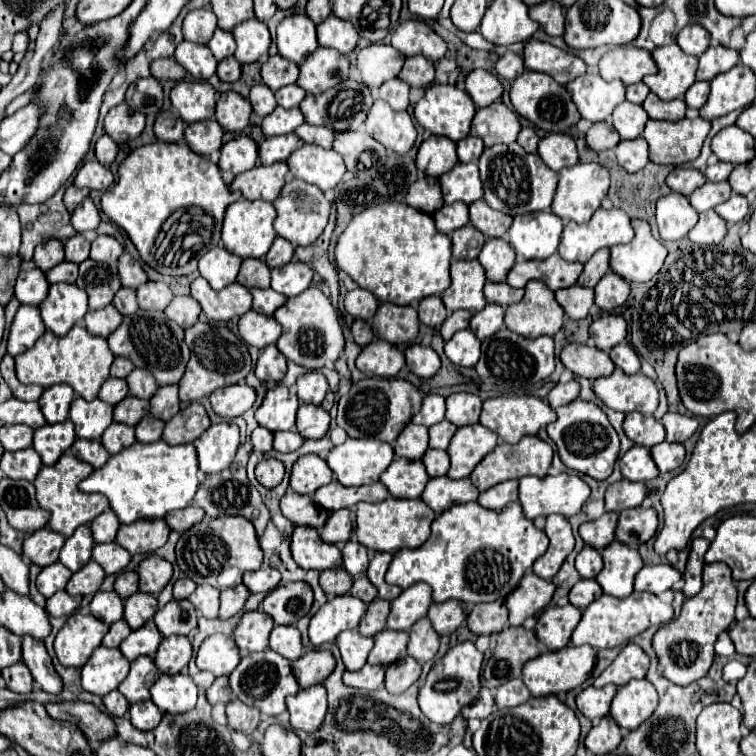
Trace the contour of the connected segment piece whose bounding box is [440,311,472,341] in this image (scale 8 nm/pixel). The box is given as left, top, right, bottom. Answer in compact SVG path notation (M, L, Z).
M454 311L452 315L448 315L442 325L442 331L440 331L444 341L448 341L456 331L466 329L470 325L470 319L472 319L472 313L468 313L468 311Z

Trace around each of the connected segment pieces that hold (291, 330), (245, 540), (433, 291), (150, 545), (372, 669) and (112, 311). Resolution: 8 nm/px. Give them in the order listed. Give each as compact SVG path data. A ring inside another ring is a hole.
M310 285L300 297L290 297L284 307L276 309L274 317L282 325L282 335L276 343L280 353L306 369L320 369L326 363L336 361L344 349L344 335L338 323L338 313L330 305L330 299L316 285Z
M218 517L208 523L200 521L184 531L176 545L178 567L194 583L208 583L216 589L228 589L242 583L244 571L256 571L262 565L262 549L254 525L244 517Z
M382 203L364 209L360 215L354 215L350 225L344 229L336 243L336 263L350 275L362 289L368 289L380 301L396 305L412 305L424 297L440 295L450 287L450 237L440 233L434 227L432 215L424 215L406 203Z
M142 519L130 525L120 525L116 535L116 543L128 549L132 555L136 553L154 553L168 541L170 527L164 519Z
M364 665L360 671L346 671L344 673L344 683L348 687L356 687L356 689L368 689L374 691L378 687L384 685L384 667L382 665Z
M108 305L98 311L88 311L88 315L84 317L84 323L92 335L108 337L112 331L116 331L120 327L122 315L116 311L116 307Z

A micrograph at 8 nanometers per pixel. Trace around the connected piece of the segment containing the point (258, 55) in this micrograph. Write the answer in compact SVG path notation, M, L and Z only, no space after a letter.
M248 19L240 23L232 31L232 35L238 45L234 57L240 59L240 63L254 63L266 57L270 49L270 33L268 33L266 23L258 19Z

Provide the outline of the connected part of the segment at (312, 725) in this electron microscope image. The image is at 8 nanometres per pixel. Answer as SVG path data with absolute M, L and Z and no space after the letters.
M322 685L300 689L294 697L288 697L286 705L290 713L290 725L294 729L312 733L322 725L326 709L328 709L326 689Z

